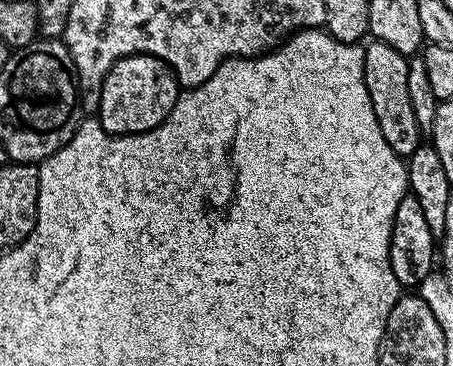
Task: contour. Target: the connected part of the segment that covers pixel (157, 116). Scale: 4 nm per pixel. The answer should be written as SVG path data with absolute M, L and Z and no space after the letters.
M136 53L110 67L102 83L98 119L107 133L119 137L127 133L145 133L163 123L181 92L182 86L176 80L171 65L157 57Z

